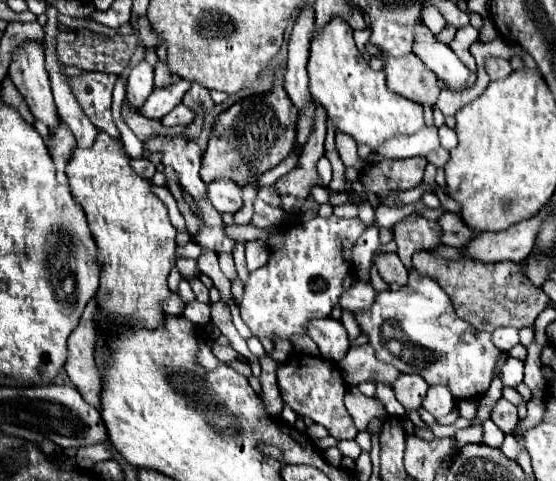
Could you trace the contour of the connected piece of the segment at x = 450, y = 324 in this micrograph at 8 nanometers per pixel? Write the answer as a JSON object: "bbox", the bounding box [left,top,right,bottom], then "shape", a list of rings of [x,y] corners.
{"bbox":[353,270,501,400],"shape":[[[417,270],[409,272],[409,282],[403,288],[397,292],[379,292],[373,306],[355,310],[353,318],[361,334],[369,338],[375,356],[381,362],[395,366],[399,372],[419,374],[427,384],[441,384],[449,388],[455,400],[475,398],[487,392],[501,352],[493,348],[489,332],[477,330],[461,320],[455,314],[449,296]]]}

